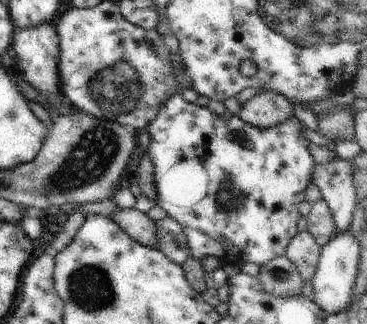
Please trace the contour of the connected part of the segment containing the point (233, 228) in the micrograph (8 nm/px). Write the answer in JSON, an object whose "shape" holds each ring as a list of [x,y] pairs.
{"shape":[[[173,93],[172,96],[165,100],[160,107],[159,113],[153,118],[145,132],[151,135],[151,142],[148,156],[154,164],[154,180],[158,193],[158,205],[167,213],[172,220],[175,220],[183,230],[187,238],[187,245],[190,254],[195,259],[203,259],[206,256],[215,256],[222,264],[230,264],[241,266],[244,263],[252,263],[260,268],[267,265],[271,260],[284,256],[289,242],[299,233],[298,222],[300,219],[299,204],[304,202],[305,190],[312,182],[314,174],[314,161],[309,152],[309,138],[303,132],[303,122],[292,115],[286,122],[280,123],[272,128],[255,128],[251,124],[245,123],[238,115],[231,118],[223,118],[213,114],[209,108],[202,108],[197,104],[191,104],[183,99],[180,93]]]}

